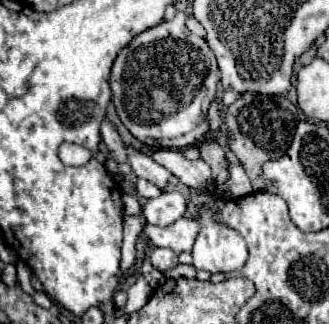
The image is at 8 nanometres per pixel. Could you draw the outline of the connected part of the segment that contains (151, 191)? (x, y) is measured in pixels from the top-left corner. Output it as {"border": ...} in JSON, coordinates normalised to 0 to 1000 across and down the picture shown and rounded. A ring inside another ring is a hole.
{"border":[[[422,552],[422,559],[413,559],[413,593],[441,614],[471,614],[471,608],[483,608],[495,596],[495,583],[483,583],[477,571],[465,571],[441,559],[441,552]]]}

